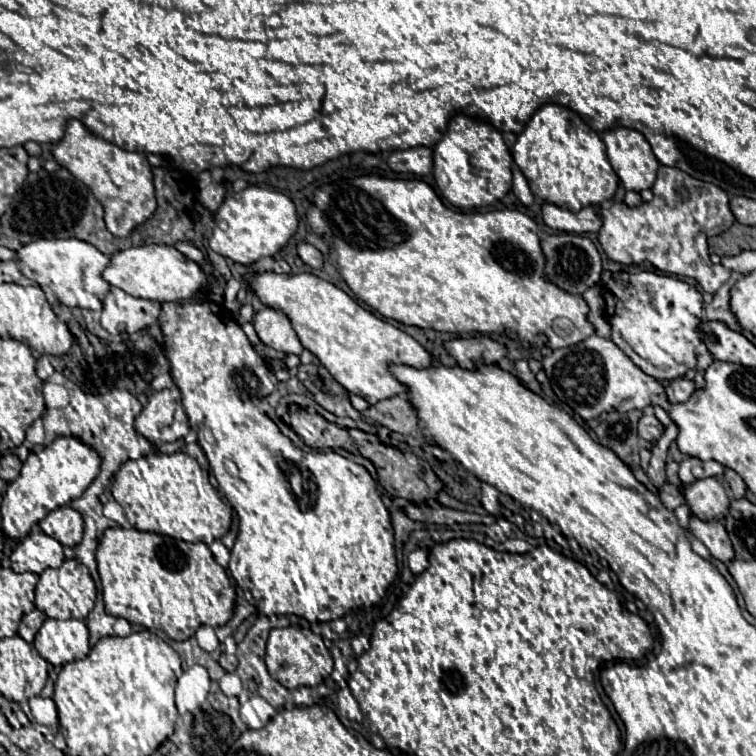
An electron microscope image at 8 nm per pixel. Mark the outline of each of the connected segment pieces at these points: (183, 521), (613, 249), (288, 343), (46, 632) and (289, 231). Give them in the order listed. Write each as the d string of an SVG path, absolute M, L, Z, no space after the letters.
M182 451L172 455L154 453L128 461L114 479L112 495L122 505L130 525L138 531L210 545L212 541L222 539L232 525L232 509L222 503L218 491L210 485L208 473L196 459Z
M660 167L658 169L658 179L654 183L654 199L648 203L642 203L640 207L628 209L624 203L612 203L610 207L600 207L598 209L604 225L598 231L598 241L604 249L604 253L622 265L638 265L642 261L650 261L656 269L660 269L662 273L668 275L676 275L676 277L692 277L696 279L696 283L706 291L706 293L716 293L718 287L730 277L730 271L722 265L712 265L708 251L706 251L706 221L724 221L724 227L730 227L734 223L734 217L730 213L728 207L728 195L718 189L716 185L698 181L678 169L670 169L670 167Z
M266 307L254 315L252 323L264 345L268 345L280 353L300 355L304 351L302 343L296 337L296 331L284 311Z
M46 619L36 633L34 647L52 665L66 665L70 661L82 659L90 651L90 633L84 621L68 619Z
M246 187L240 193L232 193L220 205L214 217L214 231L210 239L210 249L232 259L240 265L252 265L262 257L274 257L296 233L298 215L294 203L280 191Z

